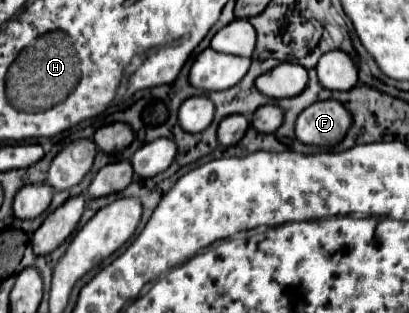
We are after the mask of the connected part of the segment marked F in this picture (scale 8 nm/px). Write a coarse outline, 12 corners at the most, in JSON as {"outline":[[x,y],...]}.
{"outline":[[343,103],[309,105],[297,119],[297,139],[337,145],[351,127]]}

